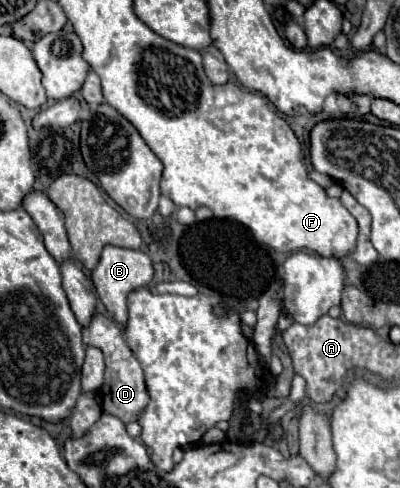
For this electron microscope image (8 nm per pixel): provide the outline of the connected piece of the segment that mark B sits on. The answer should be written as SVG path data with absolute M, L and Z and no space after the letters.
M105 246L99 264L93 268L91 272L95 290L101 298L101 302L105 304L107 312L111 314L111 318L115 318L119 324L127 322L127 294L135 288L147 286L153 278L153 264L149 260L149 256L141 250L129 250L129 248L121 248L121 246Z

